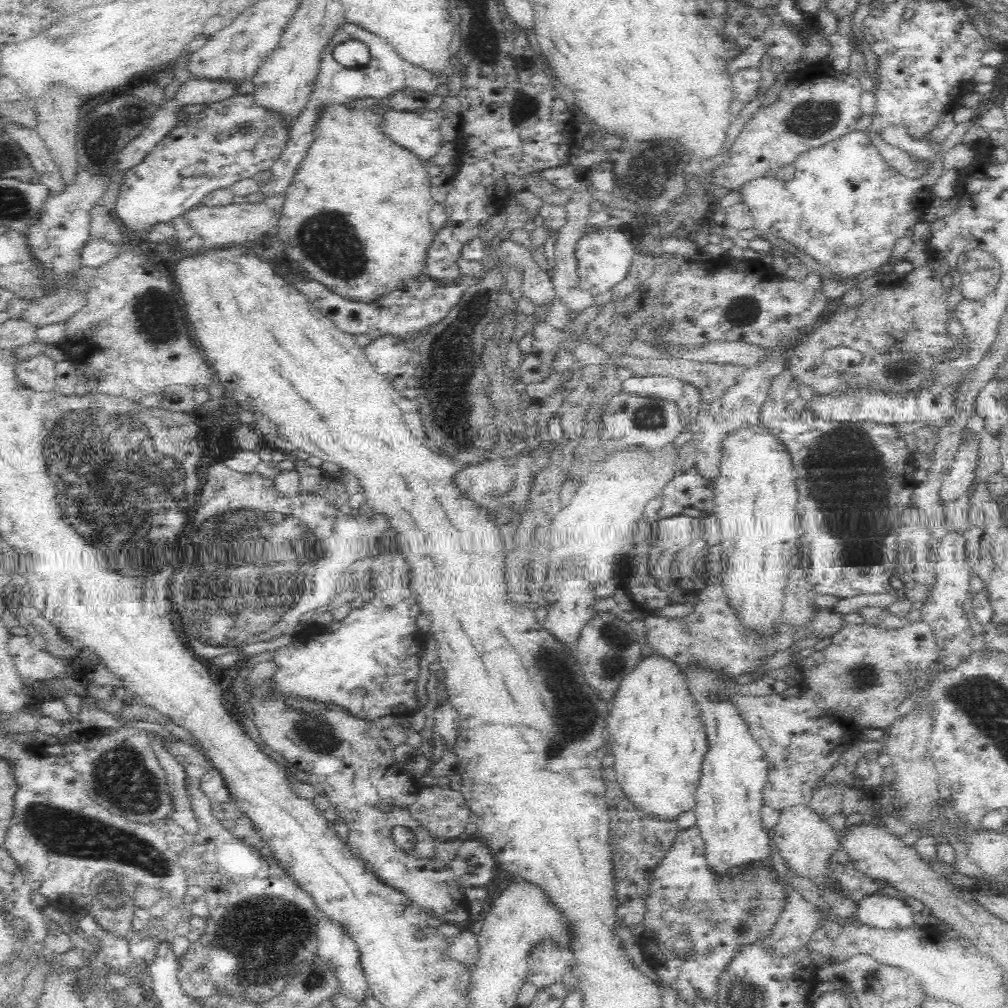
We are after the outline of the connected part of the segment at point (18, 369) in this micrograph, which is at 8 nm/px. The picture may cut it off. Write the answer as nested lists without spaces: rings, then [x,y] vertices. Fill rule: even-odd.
[[[55,352],[17,361],[14,366],[16,379],[34,392],[50,392],[56,382],[57,354]]]

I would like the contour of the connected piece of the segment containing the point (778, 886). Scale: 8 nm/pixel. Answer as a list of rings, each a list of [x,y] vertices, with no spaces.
[[[697,825],[687,831],[679,831],[665,858],[662,858],[662,862],[650,872],[646,891],[648,891],[646,914],[642,920],[642,925],[646,930],[641,939],[650,936],[652,929],[659,930],[655,926],[662,924],[660,941],[666,941],[674,950],[683,944],[694,945],[694,950],[688,950],[687,953],[693,954],[691,969],[687,973],[682,973],[679,978],[679,985],[683,988],[685,1000],[690,1006],[696,998],[698,1001],[714,999],[718,976],[724,972],[726,964],[736,956],[738,948],[746,942],[754,942],[766,934],[770,934],[770,930],[773,930],[773,925],[787,904],[784,886],[780,883],[775,871],[766,871],[762,867],[732,869],[727,880],[716,879],[716,874],[712,873],[712,869],[708,866],[705,857],[705,842]]]

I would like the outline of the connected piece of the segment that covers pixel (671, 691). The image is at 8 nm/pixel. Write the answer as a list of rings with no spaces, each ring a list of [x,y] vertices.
[[[654,654],[644,657],[633,671],[622,680],[618,694],[610,702],[607,716],[607,743],[610,754],[614,755],[615,781],[620,784],[626,800],[648,818],[660,822],[676,821],[680,814],[695,808],[702,760],[708,750],[705,726],[684,673],[676,663]]]

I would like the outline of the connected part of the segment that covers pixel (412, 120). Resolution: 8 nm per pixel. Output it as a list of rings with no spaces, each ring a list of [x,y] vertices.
[[[389,107],[383,115],[383,127],[388,137],[427,165],[446,146],[441,135],[441,121],[434,116],[421,116],[416,112],[397,111]]]

